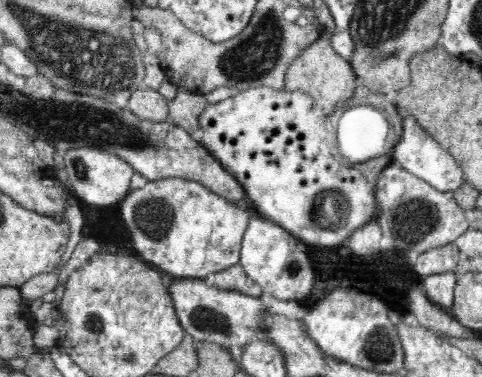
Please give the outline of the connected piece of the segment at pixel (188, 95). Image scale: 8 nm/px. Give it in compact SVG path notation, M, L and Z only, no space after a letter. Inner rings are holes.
M179 87L176 101L168 103L169 120L186 128L187 132L200 140L203 129L199 125L199 114L207 104L207 99L203 95L195 93L191 88Z

